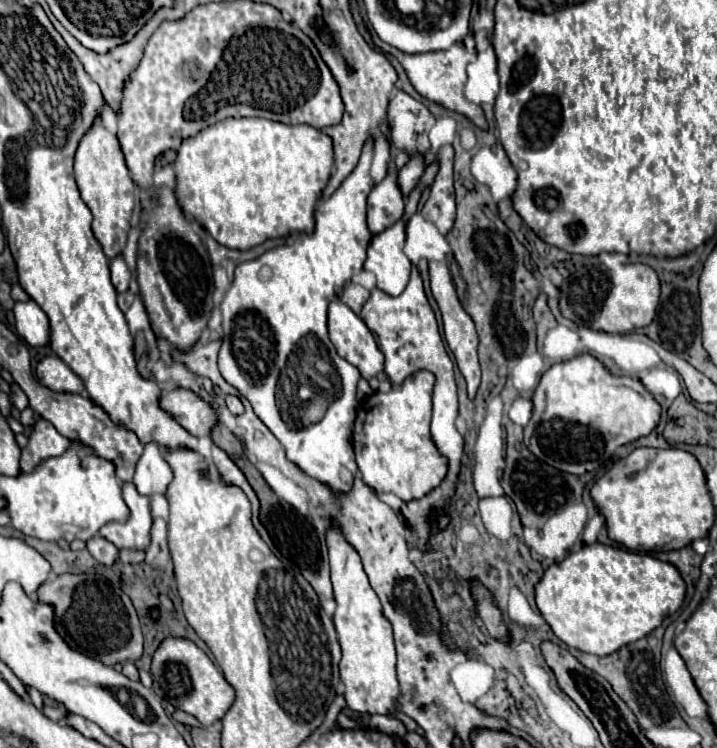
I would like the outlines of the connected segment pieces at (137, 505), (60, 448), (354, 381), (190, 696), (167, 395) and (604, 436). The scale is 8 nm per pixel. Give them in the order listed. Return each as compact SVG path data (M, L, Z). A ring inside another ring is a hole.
M131 482L121 486L123 500L129 508L129 518L125 522L109 522L101 526L99 534L113 542L117 548L141 548L145 550L149 544L149 528L151 528L151 514L149 514L149 498L141 496Z
M37 418L29 436L29 444L21 452L21 471L25 474L33 472L43 460L65 454L69 446L71 440L55 432L55 426L49 420Z
M371 142L363 148L363 154L361 154L361 160L357 164L357 168L353 170L353 174L327 198L327 200L321 200L317 204L317 210L315 210L315 230L313 234L299 234L293 244L287 244L287 246L279 246L279 248L273 248L271 252L265 252L259 260L251 260L247 264L239 264L239 268L235 270L235 280L231 284L231 288L227 290L225 294L225 300L221 304L221 314L223 314L223 346L221 346L221 352L219 352L219 370L223 374L223 378L233 384L251 404L253 404L253 410L255 414L261 418L261 422L277 436L277 440L283 444L285 452L287 452L287 458L291 462L295 462L301 470L305 470L309 476L329 484L333 490L337 492L347 492L353 484L353 476L357 472L357 464L355 464L355 456L353 456L353 448L351 448L351 428L354 426L354 421L359 408L359 402L355 398L357 394L357 385L361 374L359 370L349 364L347 360L343 360L333 344L329 342L327 338L327 304L331 300L337 298L337 292L339 288L343 288L353 274L361 272L363 268L363 260L365 260L365 250L367 250L367 244L371 240L371 232L367 228L367 222L365 222L365 206L367 206L367 194L371 190L369 186L369 166L371 166L371 158L373 158L373 148L371 148Z
M165 638L153 654L149 672L153 678L153 690L177 710L193 714L203 726L221 720L235 700L235 692L223 678L221 670L187 638Z
M165 390L161 408L193 436L209 436L211 428L217 422L215 410L189 390Z
M577 356L575 360L553 364L539 380L533 394L533 416L525 426L525 446L543 462L569 474L595 472L607 464L615 450L623 444L635 442L651 434L661 418L661 406L645 390L645 386L631 376L609 374L593 356Z

